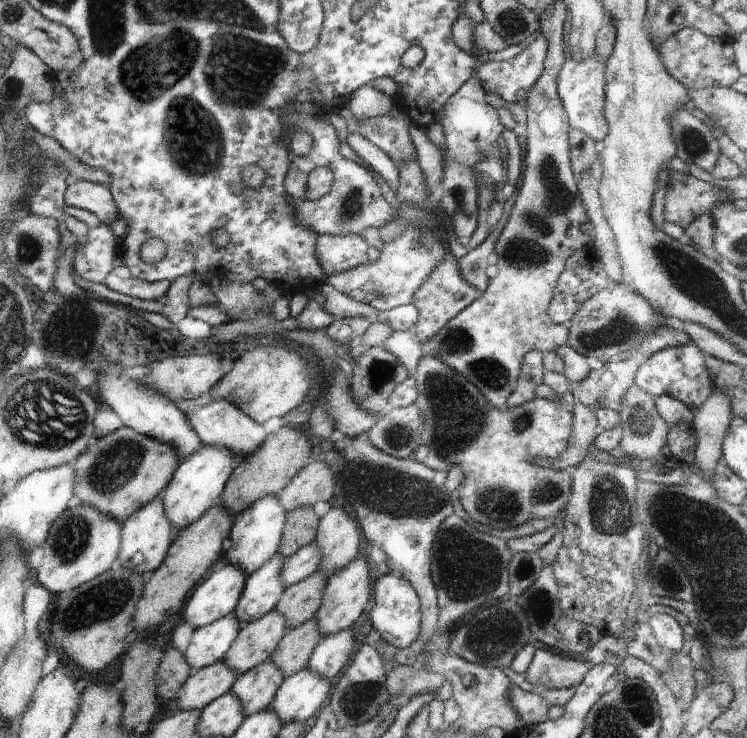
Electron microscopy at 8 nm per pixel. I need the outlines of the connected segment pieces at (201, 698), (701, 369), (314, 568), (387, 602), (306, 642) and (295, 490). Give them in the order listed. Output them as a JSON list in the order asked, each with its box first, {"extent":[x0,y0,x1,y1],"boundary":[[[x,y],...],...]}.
[{"extent":[177,660,238,711],"boundary":[[[224,660],[198,669],[184,685],[177,705],[182,711],[203,710],[223,694],[230,693],[238,680],[238,671]]]},{"extent":[635,342,715,411],"boundary":[[[692,342],[683,346],[666,348],[640,364],[635,384],[643,387],[652,398],[670,396],[696,411],[711,397],[715,388],[712,374],[707,368],[707,358],[704,352]]]},{"extent":[281,542,323,588],"boundary":[[[312,542],[312,545],[304,546],[292,557],[285,557],[281,568],[282,584],[286,588],[304,581],[304,578],[319,571],[322,562],[323,552],[320,551],[318,543]]]},{"extent":[370,574,421,649],"boundary":[[[392,574],[377,576],[374,608],[370,616],[373,628],[378,631],[381,639],[392,644],[396,649],[408,649],[418,639],[421,626],[420,602],[412,584],[403,577]]]},{"extent":[270,617,322,678],"boundary":[[[313,617],[304,625],[287,630],[270,660],[280,666],[284,678],[293,676],[310,666],[312,654],[322,638],[319,619]]]},{"extent":[280,462,332,512],"boundary":[[[322,462],[308,464],[308,470],[280,494],[280,502],[284,502],[284,510],[291,512],[294,508],[302,506],[314,506],[316,502],[330,501],[332,496],[332,472]]]}]

